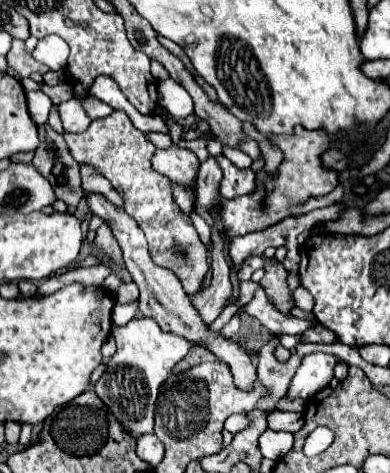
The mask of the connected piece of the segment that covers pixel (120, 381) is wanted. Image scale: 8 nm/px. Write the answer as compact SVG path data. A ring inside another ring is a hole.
M133 318L125 326L117 326L113 330L113 338L117 342L115 356L107 362L107 368L99 382L93 386L97 396L105 402L105 406L121 420L123 428L133 436L143 436L153 432L153 410L159 394L159 386L171 374L173 366L185 358L193 344L189 340L165 334L155 320L149 318Z

